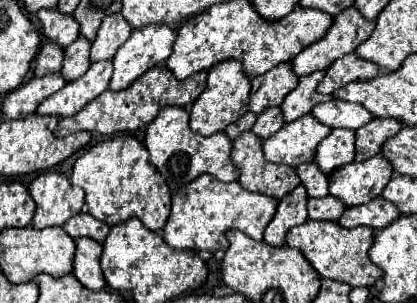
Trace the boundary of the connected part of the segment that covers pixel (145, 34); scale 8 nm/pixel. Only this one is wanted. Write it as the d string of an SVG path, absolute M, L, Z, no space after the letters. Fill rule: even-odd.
M150 23L134 29L130 39L114 55L114 75L110 89L126 89L144 71L164 63L176 43L176 31L166 25Z

